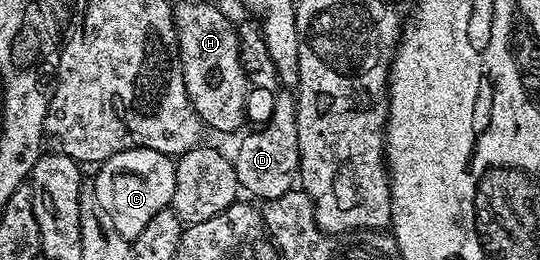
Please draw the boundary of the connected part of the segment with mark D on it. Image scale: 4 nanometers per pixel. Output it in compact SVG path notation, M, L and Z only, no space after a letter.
M288 88L275 93L273 112L266 126L246 135L240 142L233 164L239 187L265 202L293 189L299 166L297 97Z

